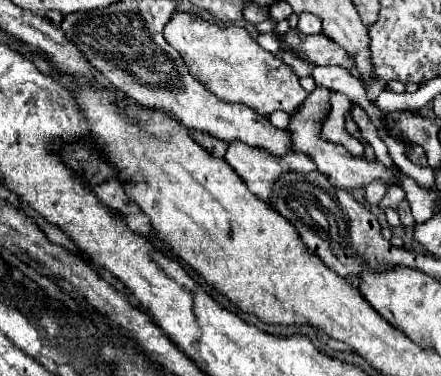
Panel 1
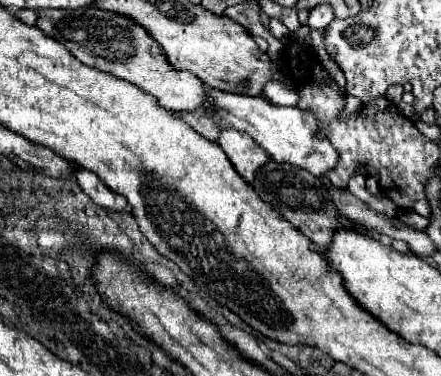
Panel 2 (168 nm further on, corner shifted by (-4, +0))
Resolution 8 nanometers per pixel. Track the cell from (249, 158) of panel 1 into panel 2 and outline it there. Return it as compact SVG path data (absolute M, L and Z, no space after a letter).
M224 129L218 137L218 145L224 149L226 157L244 181L252 181L254 171L270 159L264 149L258 149L258 145L250 141L250 137L244 133L234 133L234 129Z

